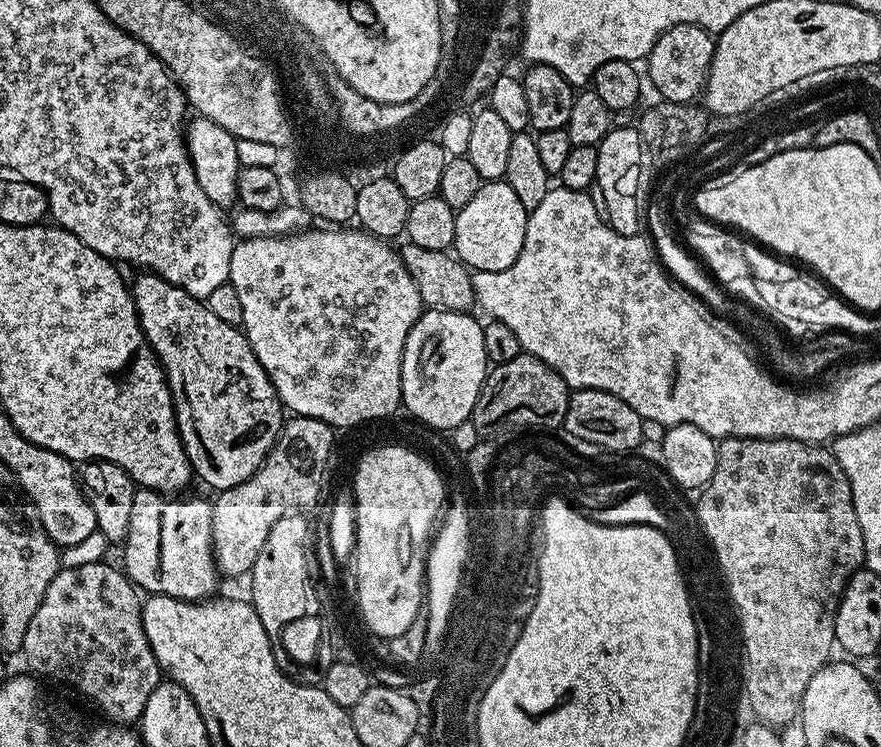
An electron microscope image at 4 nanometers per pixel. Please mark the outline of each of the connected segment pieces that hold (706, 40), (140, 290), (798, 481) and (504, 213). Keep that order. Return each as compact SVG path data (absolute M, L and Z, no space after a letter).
M693 24L670 26L670 30L666 30L656 39L646 58L647 83L649 80L656 87L656 92L660 95L657 97L661 101L693 103L703 93L715 53L716 36L707 32L702 26Z
M140 274L136 281L131 281L130 291L145 341L164 367L164 379L168 381L176 408L180 444L186 450L193 473L215 490L246 482L262 467L286 421L286 409L250 342L237 325L222 322L222 318L210 314L203 299L186 294L186 290L166 282L161 276Z
M729 436L719 441L716 449L716 465L714 466L714 474L710 478L710 482L699 489L698 496L700 500L697 501L696 507L703 516L704 524L707 525L708 532L712 535L712 540L716 543L716 548L719 549L720 560L723 560L724 570L728 572L728 580L731 580L732 592L735 592L736 602L743 611L744 624L742 626L742 633L747 633L747 637L743 640L744 644L744 658L743 658L743 691L748 691L748 704L752 707L752 712L757 721L761 724L766 724L770 728L777 730L783 729L783 724L788 724L797 719L800 715L800 704L804 700L806 694L806 686L810 686L810 678L814 678L814 674L818 674L818 670L823 668L825 664L833 659L832 648L836 644L836 611L840 608L840 600L844 597L844 588L848 585L848 578L854 573L860 571L865 567L864 563L864 539L862 538L862 526L858 526L858 514L854 514L854 498L852 497L852 487L846 478L846 474L842 470L842 466L836 461L835 455L827 447L819 444L807 444L801 440L759 440L758 438L746 438L745 436Z
M503 180L481 183L478 194L474 194L474 199L466 202L466 206L462 206L456 213L455 255L472 272L501 272L514 266L514 258L518 258L522 242L526 238L528 214L529 209L524 208L522 202L518 202L514 190L510 190L510 186Z

